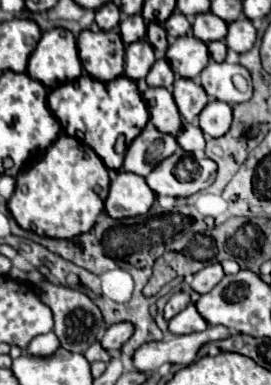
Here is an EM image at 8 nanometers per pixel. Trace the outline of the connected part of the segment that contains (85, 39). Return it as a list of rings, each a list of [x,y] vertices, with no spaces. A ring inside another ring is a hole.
[[[116,30],[80,32],[78,54],[84,70],[100,82],[110,82],[124,72],[124,42]]]

